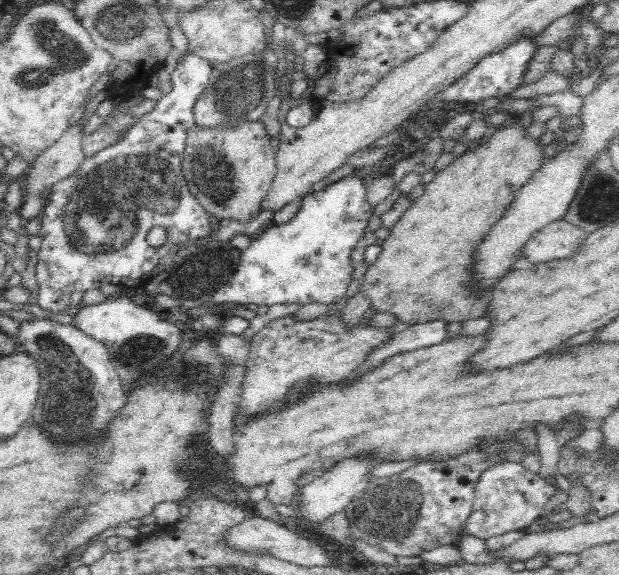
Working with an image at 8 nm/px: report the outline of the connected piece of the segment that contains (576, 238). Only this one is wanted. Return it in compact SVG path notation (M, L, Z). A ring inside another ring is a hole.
M563 219L536 230L522 248L526 260L532 263L560 261L577 252L588 232Z

